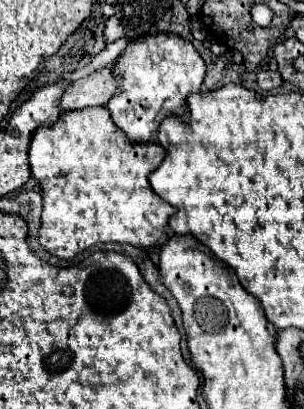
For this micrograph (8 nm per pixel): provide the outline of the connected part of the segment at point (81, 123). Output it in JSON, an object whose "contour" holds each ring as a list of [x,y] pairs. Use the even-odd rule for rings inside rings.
{"contour":[[[89,107],[81,111],[61,113],[53,127],[41,127],[33,135],[29,147],[31,173],[39,179],[43,189],[43,213],[39,243],[45,251],[59,259],[73,259],[83,249],[97,243],[127,243],[141,249],[159,249],[169,239],[167,221],[175,215],[175,207],[159,199],[147,177],[163,161],[165,149],[153,141],[149,145],[139,145],[127,139],[127,135],[113,125],[109,111],[105,107]]]}

